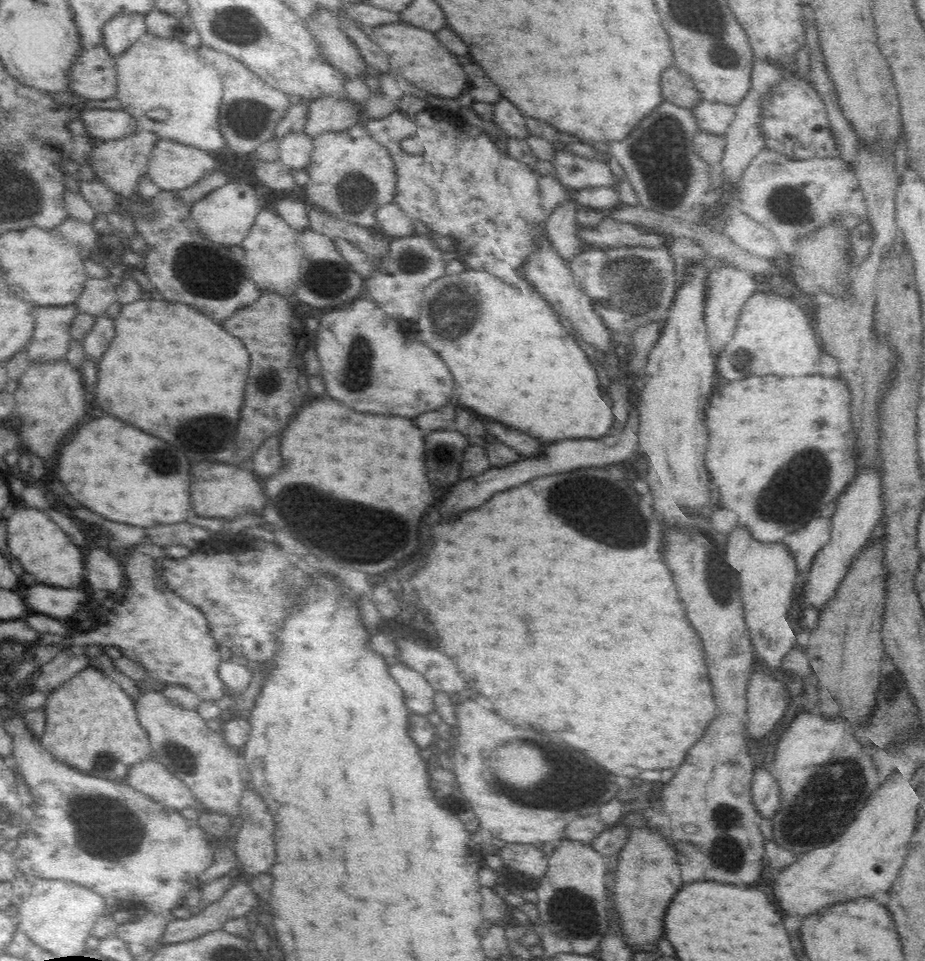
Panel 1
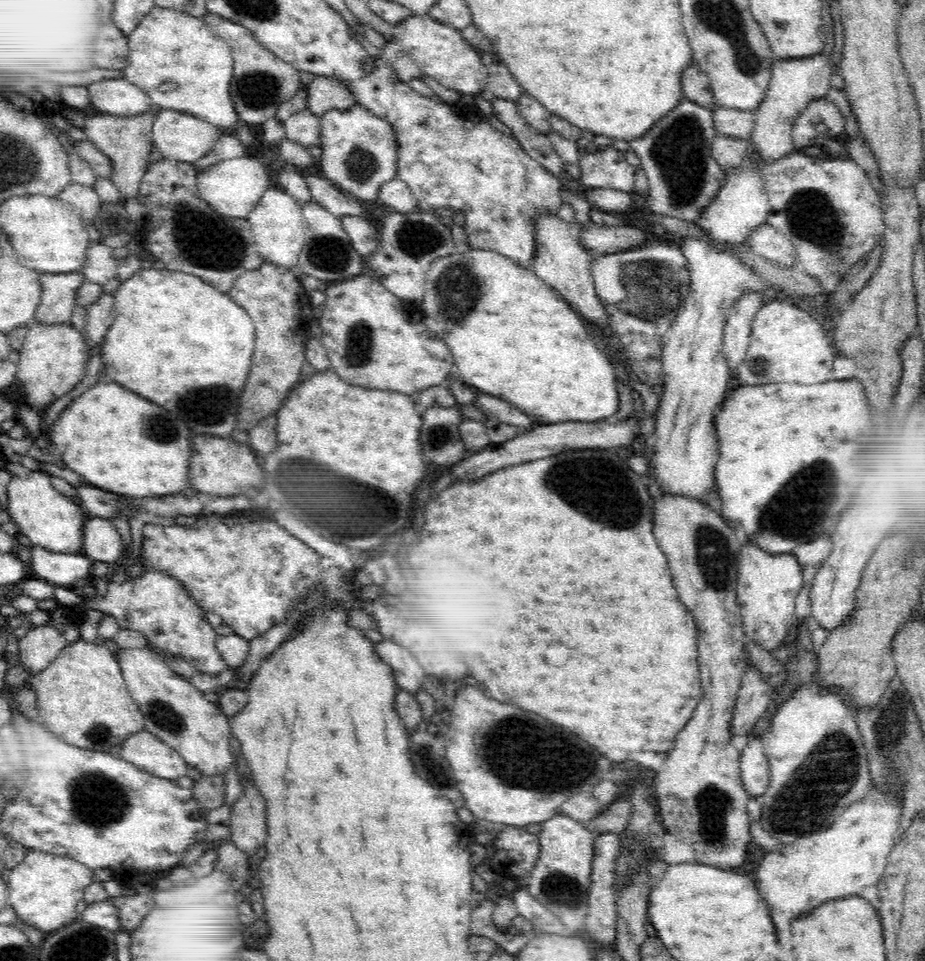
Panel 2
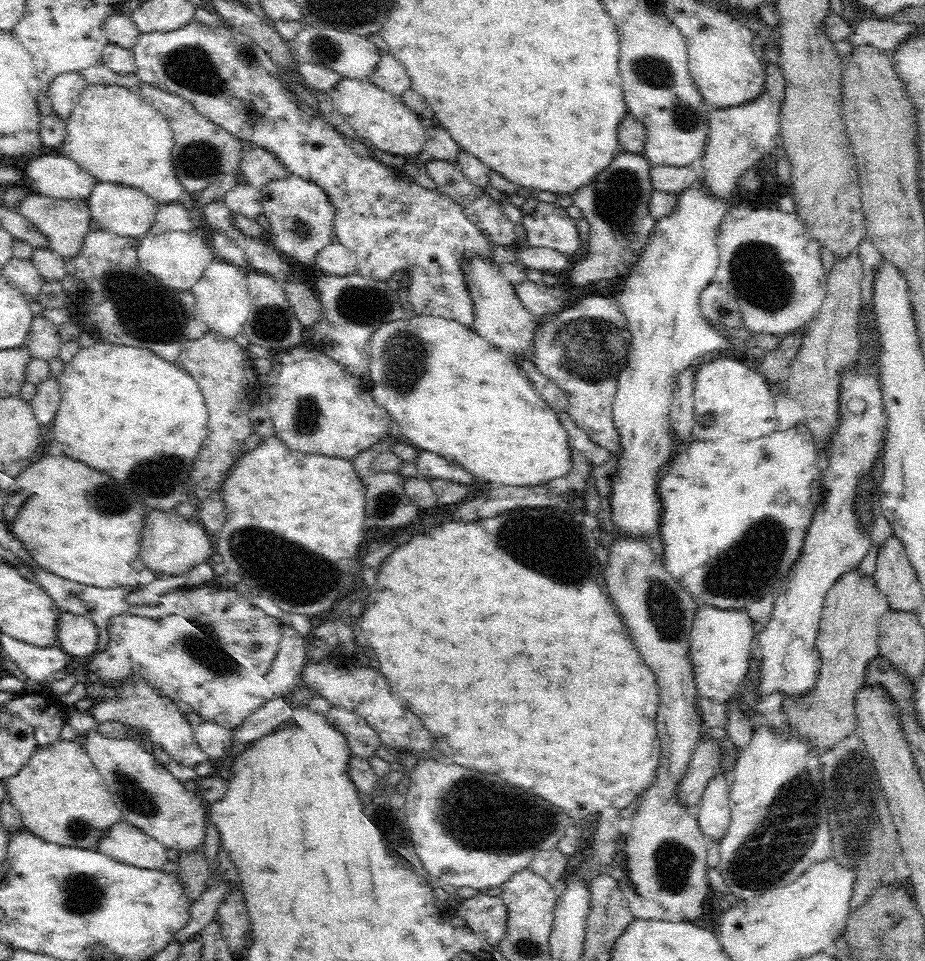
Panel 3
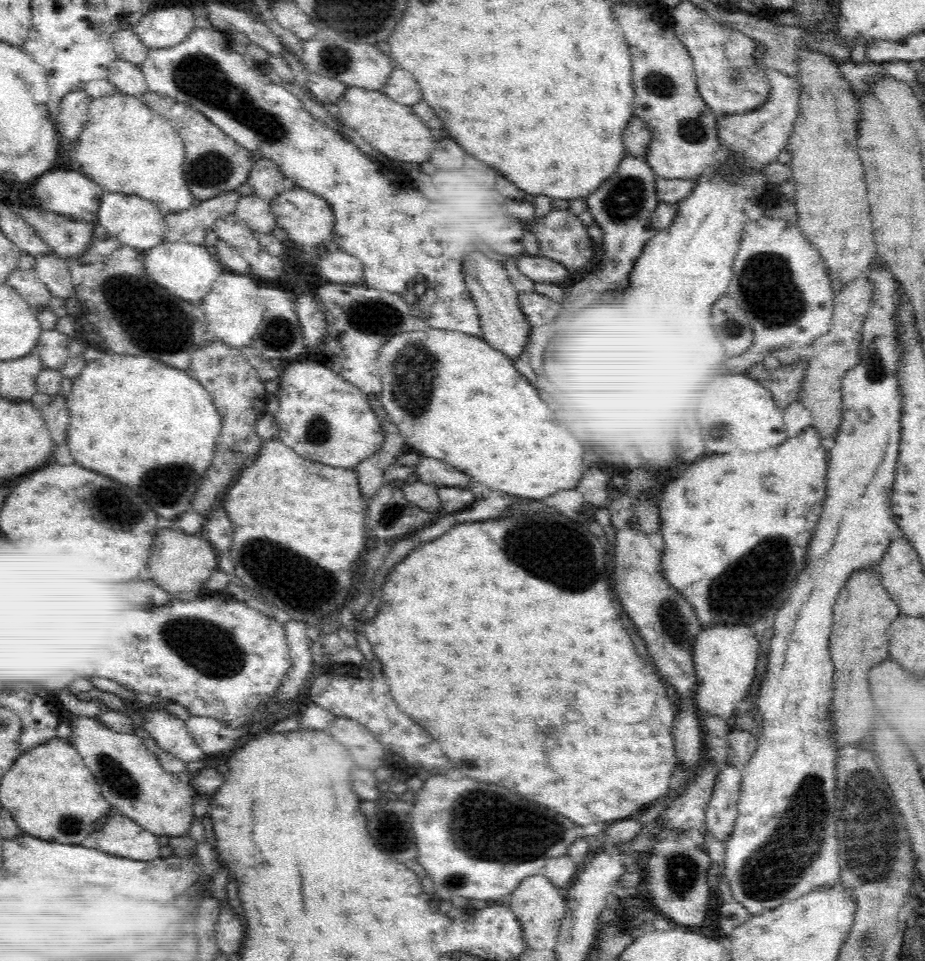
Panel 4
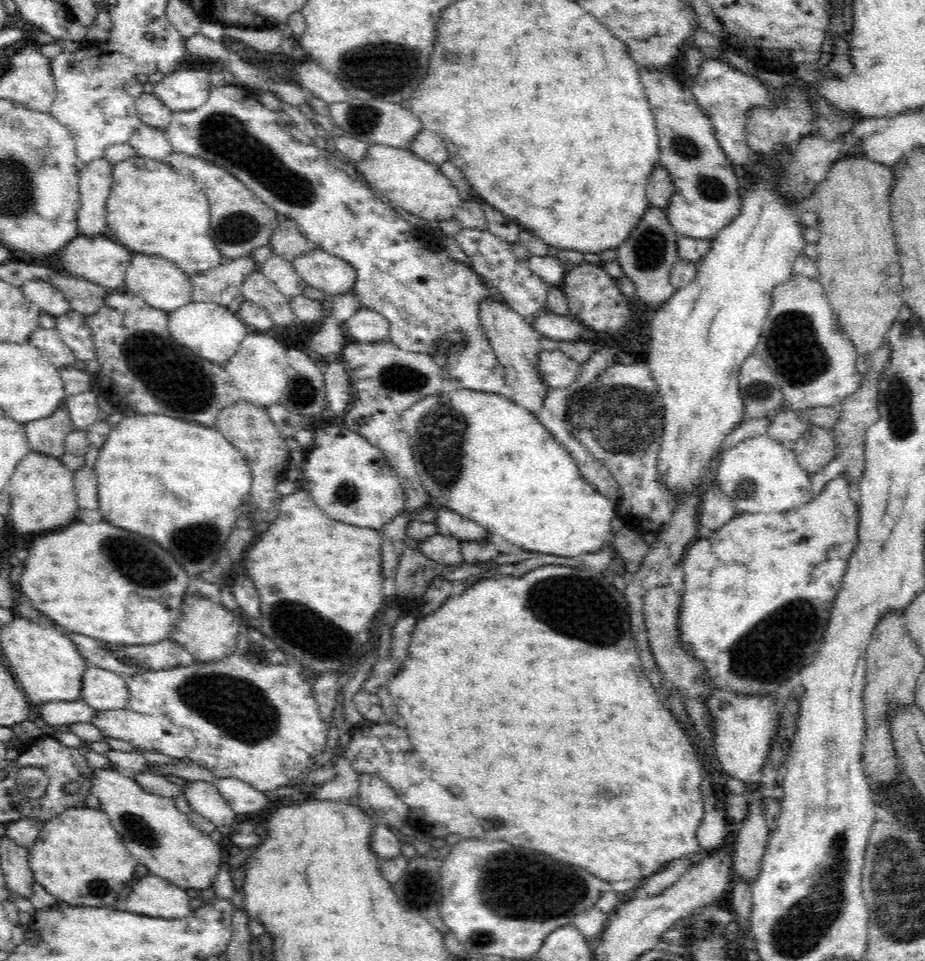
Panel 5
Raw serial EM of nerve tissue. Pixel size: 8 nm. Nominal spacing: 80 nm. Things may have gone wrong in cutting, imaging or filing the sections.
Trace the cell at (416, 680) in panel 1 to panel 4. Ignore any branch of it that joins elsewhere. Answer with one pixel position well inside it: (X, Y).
(367, 751)

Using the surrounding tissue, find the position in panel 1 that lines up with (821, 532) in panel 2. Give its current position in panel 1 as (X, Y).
(810, 527)

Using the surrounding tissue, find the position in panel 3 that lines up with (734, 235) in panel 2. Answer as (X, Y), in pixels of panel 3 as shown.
(678, 288)

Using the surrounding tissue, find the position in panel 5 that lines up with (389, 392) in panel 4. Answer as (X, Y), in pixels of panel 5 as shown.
(416, 449)

